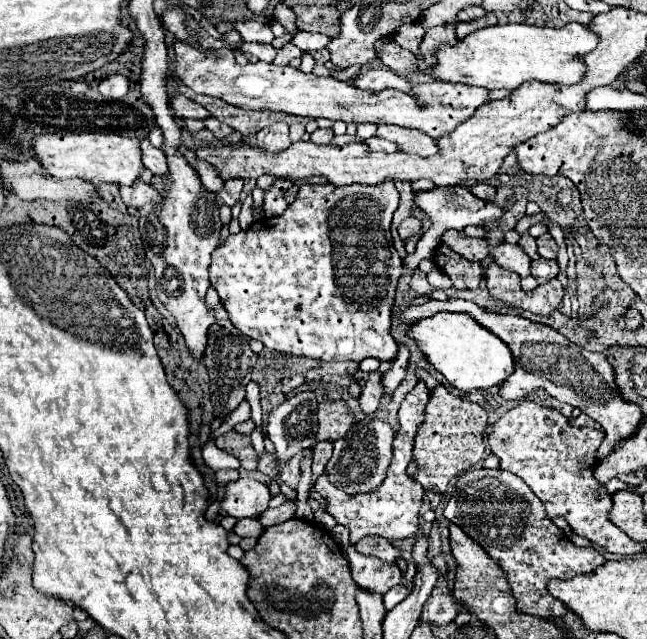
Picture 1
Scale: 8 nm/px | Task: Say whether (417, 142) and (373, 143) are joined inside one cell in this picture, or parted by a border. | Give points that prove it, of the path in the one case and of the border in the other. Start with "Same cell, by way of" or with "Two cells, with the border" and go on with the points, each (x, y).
Two cells, with the border (375, 136), (383, 139), (388, 139), (389, 141), (396, 143), (398, 145), (398, 150)

